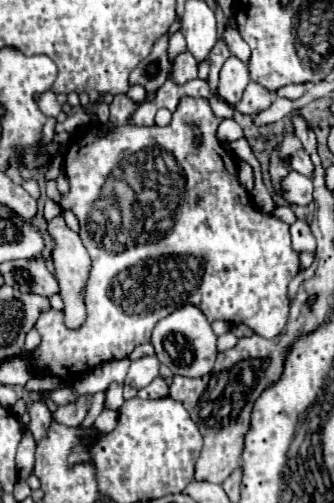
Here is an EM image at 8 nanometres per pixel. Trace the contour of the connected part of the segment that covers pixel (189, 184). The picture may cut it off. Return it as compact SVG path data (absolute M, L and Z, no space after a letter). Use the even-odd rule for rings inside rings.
M116 94L114 96L114 102L110 104L110 120L106 122L106 124L100 124L100 126L96 126L96 128L92 128L92 130L84 130L80 136L82 138L72 138L70 140L70 144L68 144L68 152L66 152L66 156L64 156L64 172L66 172L66 176L68 176L68 180L70 180L70 192L68 194L64 194L62 196L62 200L60 200L60 204L62 204L62 208L64 210L72 210L74 212L74 216L78 218L78 222L80 222L80 238L82 238L82 244L86 246L86 250L88 250L88 254L90 254L90 258L92 258L92 270L90 270L90 278L88 278L88 284L86 284L86 292L84 292L84 298L86 298L86 310L88 310L88 318L86 318L86 324L80 328L80 330L70 330L70 328L66 328L64 326L64 316L62 316L62 312L56 312L56 310L50 310L50 312L44 312L40 318L38 318L38 322L36 322L36 330L40 332L40 336L42 336L42 342L40 342L40 346L38 346L38 350L34 352L34 354L28 354L28 352L22 352L22 358L26 358L30 364L32 364L32 368L34 370L38 370L38 374L52 374L52 376L58 376L60 380L64 380L64 384L68 384L68 378L70 376L76 376L76 374L80 374L80 368L92 368L92 366L98 366L98 364L102 364L102 362L110 362L110 360L120 360L120 358L126 358L126 356L130 356L130 352L134 350L134 346L138 346L138 344L144 344L144 342L150 342L150 334L152 334L152 330L154 330L154 326L164 318L164 316L168 316L168 314L172 314L176 308L180 308L180 306L184 306L184 304L194 304L194 306L198 306L204 314L206 314L206 318L210 320L210 322L214 322L214 320L224 320L224 322L230 322L230 324L248 324L256 334L260 334L260 336L264 336L264 338L274 338L274 336L278 336L280 332L282 332L282 328L288 324L288 312L290 312L290 298L288 298L288 284L290 284L290 280L302 270L302 266L300 266L300 254L292 248L292 244L290 244L290 232L288 232L288 224L286 222L282 222L280 218L276 218L276 216L272 216L272 214L264 214L264 212L260 212L258 208L254 208L252 206L252 200L250 200L250 194L240 186L240 182L238 182L238 174L236 174L236 160L230 156L230 154L226 154L226 150L220 146L220 142L218 142L218 138L216 138L216 130L218 130L218 126L220 126L220 122L222 122L222 118L216 118L214 116L214 112L212 112L212 108L210 108L210 104L208 104L208 100L206 98L190 98L190 96L184 96L182 100L180 100L180 104L178 104L178 108L174 110L174 114L172 114L172 122L168 124L168 126L164 126L164 128L160 128L160 126L152 126L152 128L144 128L144 126L136 126L134 122L132 122L132 114L138 110L138 106L140 104L136 104L132 98L128 98L126 94ZM194 128L198 128L200 130L200 134L202 134L202 146L194 146ZM108 176L110 176L110 192L102 192L102 188L104 188L104 184L106 184L106 180L108 180Z

